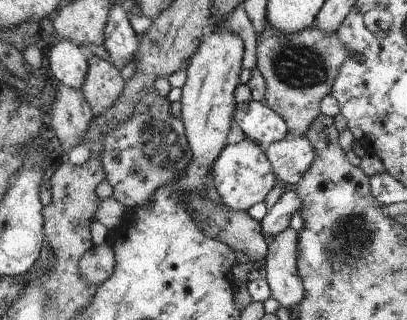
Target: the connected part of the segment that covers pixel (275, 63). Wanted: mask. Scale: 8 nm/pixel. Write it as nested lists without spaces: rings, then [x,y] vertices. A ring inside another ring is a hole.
[[[268,24],[260,36],[257,36],[257,64],[266,83],[265,103],[276,110],[285,120],[289,131],[306,133],[311,124],[321,116],[319,103],[329,95],[333,89],[334,81],[342,65],[350,59],[350,51],[345,43],[339,39],[336,32],[328,34],[313,25],[296,34],[281,34],[275,32]]]

